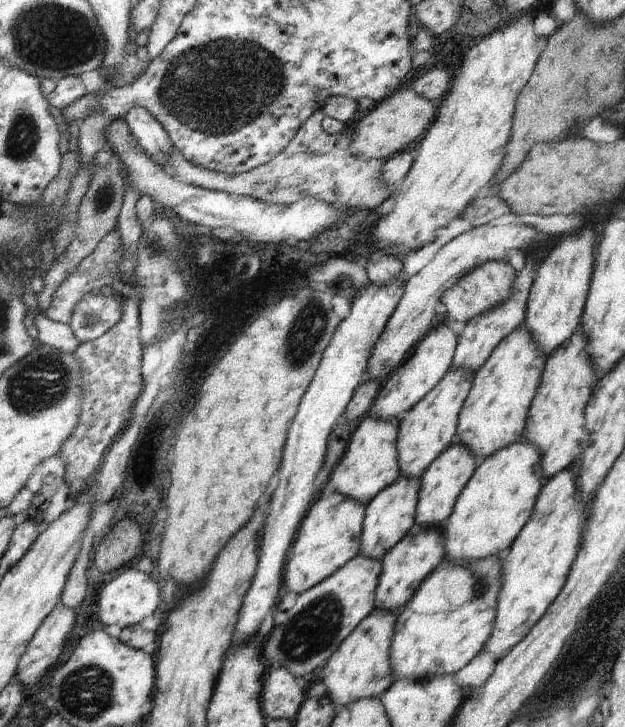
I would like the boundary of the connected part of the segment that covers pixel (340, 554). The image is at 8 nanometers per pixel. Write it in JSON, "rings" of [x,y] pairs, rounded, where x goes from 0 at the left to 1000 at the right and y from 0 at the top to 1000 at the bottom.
{"rings":[[[536,674],[522,685],[507,685],[496,696],[494,704],[477,726],[477,737],[470,743],[464,763],[454,783],[454,803],[469,814],[480,818],[490,812],[509,805],[515,798],[534,791],[565,766],[571,766],[579,757],[579,732],[586,715],[586,693],[565,688],[555,681]]]}

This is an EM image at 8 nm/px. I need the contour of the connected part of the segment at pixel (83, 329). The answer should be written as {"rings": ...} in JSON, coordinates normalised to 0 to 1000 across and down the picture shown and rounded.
{"rings":[[[142,403],[118,424],[112,447],[133,472],[155,468],[174,457],[195,437],[197,420],[192,406]]]}

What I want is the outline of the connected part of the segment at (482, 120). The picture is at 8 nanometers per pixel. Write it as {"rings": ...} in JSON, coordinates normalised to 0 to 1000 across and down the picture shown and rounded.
{"rings":[[[853,17],[834,18],[826,26],[811,30],[811,33],[805,36],[798,34],[779,50],[766,52],[766,58],[763,56],[757,63],[746,69],[733,95],[734,102],[723,110],[720,128],[709,133],[702,140],[701,161],[696,162],[686,179],[683,179],[683,183],[680,183],[678,188],[670,194],[661,228],[658,230],[651,245],[646,248],[645,256],[638,261],[634,261],[632,270],[629,271],[629,289],[622,294],[613,297],[600,314],[597,325],[600,325],[602,333],[594,344],[605,347],[611,345],[613,331],[624,333],[624,336],[634,337],[643,343],[651,343],[651,345],[666,345],[675,338],[690,336],[690,333],[699,327],[699,316],[718,311],[725,300],[738,297],[741,289],[744,289],[746,283],[750,282],[750,278],[757,275],[763,261],[774,253],[779,253],[779,250],[792,242],[792,238],[797,237],[798,231],[802,231],[803,217],[808,216],[808,204],[816,193],[816,179],[821,176],[822,144],[827,142],[829,129],[834,127],[837,118],[840,118],[845,107],[853,102],[853,95],[862,77],[861,69],[856,67],[856,59],[862,51],[856,48],[856,44],[853,43],[853,23]]]}

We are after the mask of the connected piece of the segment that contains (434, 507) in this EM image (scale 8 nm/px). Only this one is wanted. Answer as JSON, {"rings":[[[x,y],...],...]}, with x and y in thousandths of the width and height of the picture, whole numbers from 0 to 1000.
{"rings":[[[728,608],[710,623],[706,623],[696,631],[694,638],[674,655],[666,721],[709,728],[717,713],[726,706],[726,696],[731,693],[746,663],[757,655],[763,637],[763,630],[752,623],[744,612],[734,608]]]}

